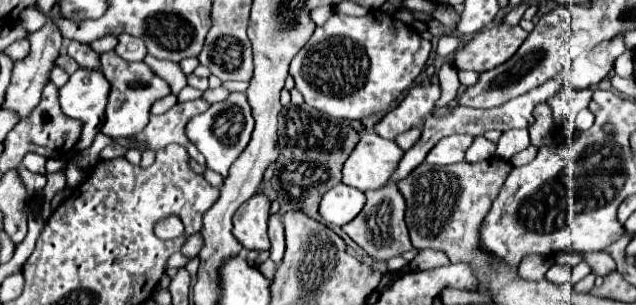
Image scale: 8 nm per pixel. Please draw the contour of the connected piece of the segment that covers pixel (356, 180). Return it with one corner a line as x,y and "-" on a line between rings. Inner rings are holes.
363,132
343,166
343,182
361,192
383,188
389,184
403,154
393,140
385,140
375,132

